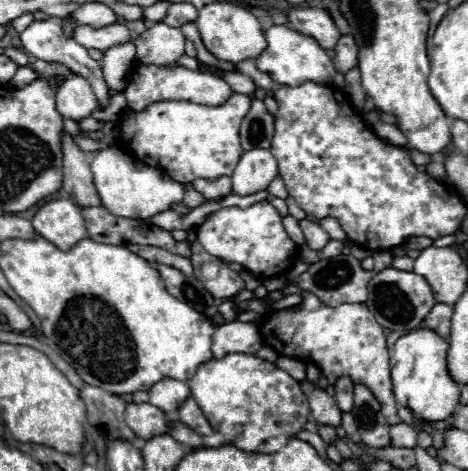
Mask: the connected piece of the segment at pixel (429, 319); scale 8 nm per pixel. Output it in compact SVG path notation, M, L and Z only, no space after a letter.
M436 304L428 312L424 324L430 330L434 330L436 334L440 334L442 338L448 338L450 336L450 318L452 318L452 306L448 306L448 304Z

